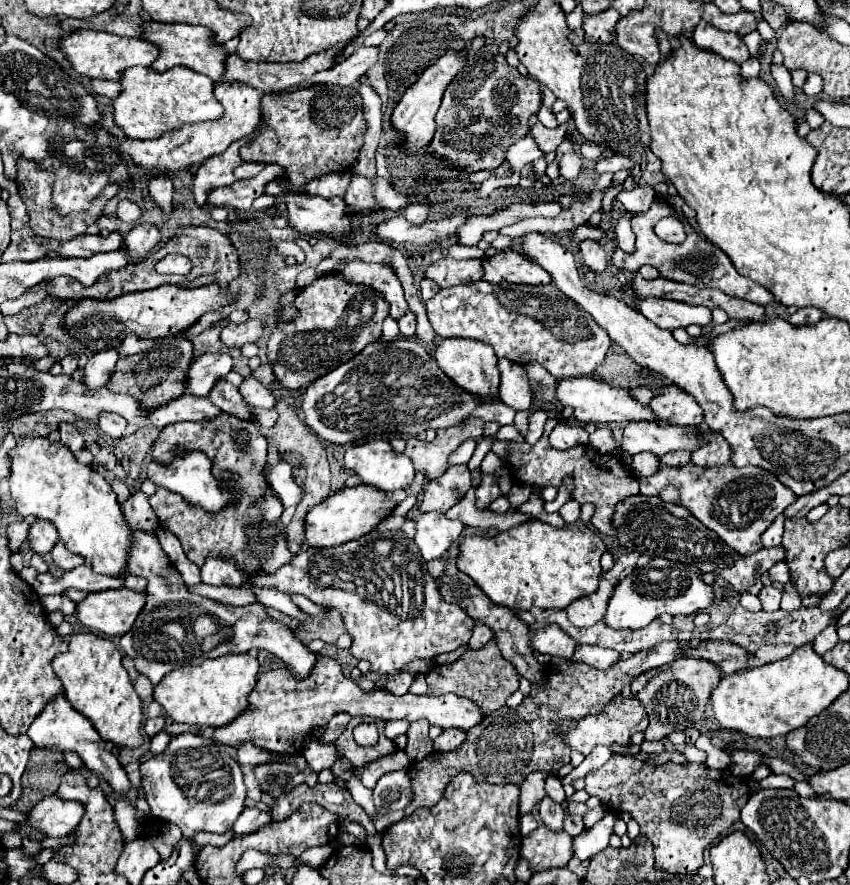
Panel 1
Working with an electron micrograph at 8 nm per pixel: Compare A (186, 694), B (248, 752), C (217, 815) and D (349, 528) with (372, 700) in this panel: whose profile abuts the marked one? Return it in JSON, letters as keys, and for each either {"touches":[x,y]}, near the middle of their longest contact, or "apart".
{"A":{"touches":[241,713]},"B":{"touches":[259,748]},"C":{"touches":[216,740]},"D":"apart"}

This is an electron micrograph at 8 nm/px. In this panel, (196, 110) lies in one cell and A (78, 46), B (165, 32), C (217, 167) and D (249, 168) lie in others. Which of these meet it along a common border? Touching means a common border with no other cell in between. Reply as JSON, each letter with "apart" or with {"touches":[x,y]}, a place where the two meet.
{"A":{"touches":[133,66]},"B":{"touches":[186,67]},"C":"apart","D":"apart"}

